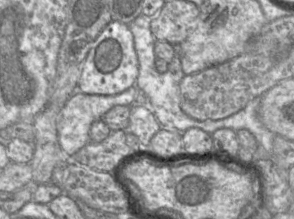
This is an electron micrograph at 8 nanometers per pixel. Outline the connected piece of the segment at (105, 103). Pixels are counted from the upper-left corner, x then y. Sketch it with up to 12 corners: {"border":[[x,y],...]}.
{"border":[[134,85],[115,95],[74,92],[57,117],[68,156],[117,105],[147,104]]}

